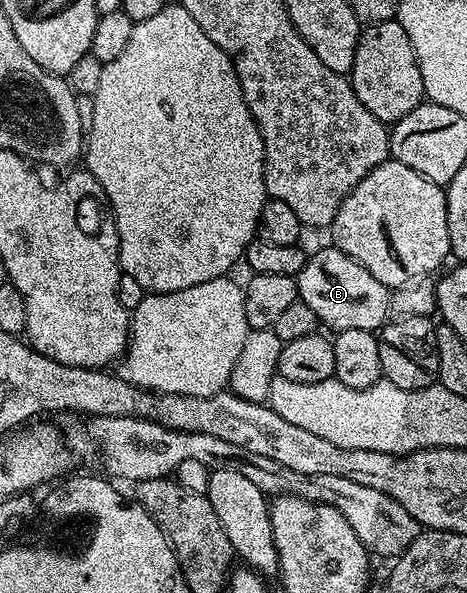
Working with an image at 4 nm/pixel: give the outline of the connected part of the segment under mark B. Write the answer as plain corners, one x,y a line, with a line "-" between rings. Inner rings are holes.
327,245
323,251
318,251
315,255
311,254
307,258
304,269
298,276
298,298
312,313
316,313
319,324
323,328
331,327
331,332
337,333
344,329
364,329
365,331
377,332
379,328
387,322
390,315
390,292
391,288
386,287
364,265
360,265
352,257
348,257
339,247

